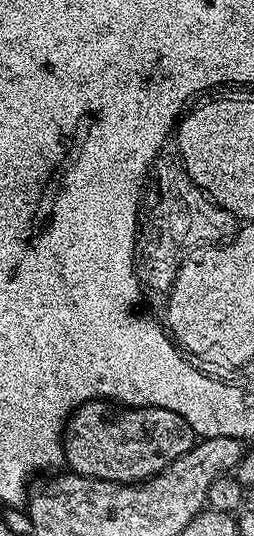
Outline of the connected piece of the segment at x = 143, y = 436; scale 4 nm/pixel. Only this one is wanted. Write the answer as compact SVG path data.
M104 401L81 403L65 422L64 463L75 474L115 483L138 483L157 475L195 447L198 436L178 413L165 407L126 407L111 411Z

